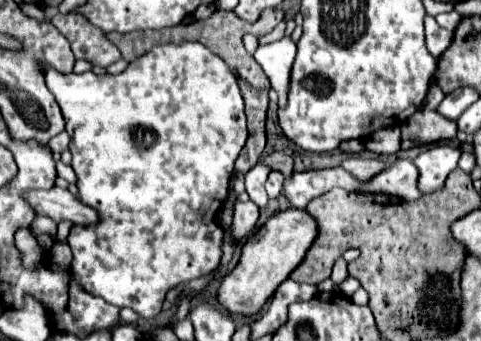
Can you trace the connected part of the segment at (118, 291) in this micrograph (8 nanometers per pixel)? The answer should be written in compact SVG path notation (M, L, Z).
M184 42L180 46L156 46L150 50L150 54L144 54L136 62L130 62L128 68L122 74L102 74L96 76L94 72L84 74L62 74L54 70L52 66L42 64L44 68L44 80L48 90L54 94L58 106L62 108L64 120L66 120L66 132L70 134L70 152L72 152L72 168L78 176L78 194L80 200L88 206L94 206L100 214L100 222L94 226L72 226L68 244L72 248L74 260L72 260L72 272L78 276L82 288L93 296L101 297L109 304L118 308L132 308L142 318L154 318L162 310L164 296L170 288L178 284L186 284L188 280L200 278L208 272L212 272L222 256L222 236L224 230L218 226L216 216L220 206L224 204L230 188L230 178L234 172L234 160L238 158L240 150L246 144L248 130L246 130L246 114L244 114L244 100L238 88L236 76L228 70L228 66L216 58L206 46L196 42Z

